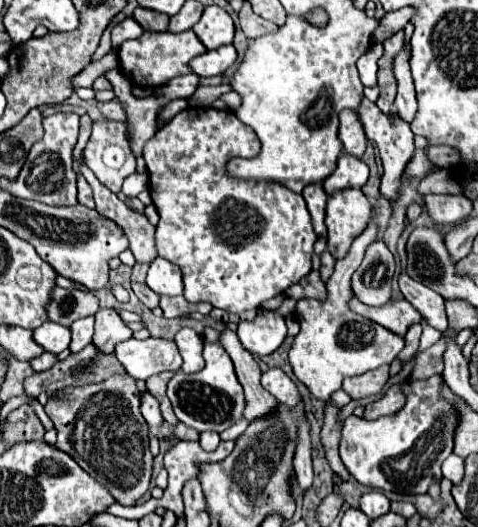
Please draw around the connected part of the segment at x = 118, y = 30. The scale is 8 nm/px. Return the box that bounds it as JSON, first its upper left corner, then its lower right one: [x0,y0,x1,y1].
[111,17,143,49]

